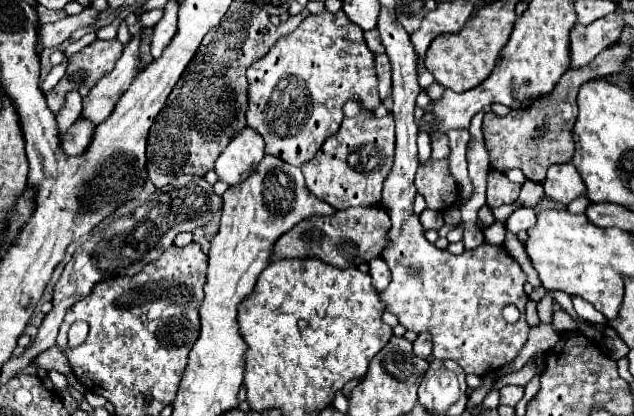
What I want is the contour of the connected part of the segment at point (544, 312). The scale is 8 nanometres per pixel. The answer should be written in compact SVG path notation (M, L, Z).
M544 295L544 297L538 301L536 309L538 309L538 317L540 317L542 323L552 323L552 315L554 315L552 303L554 303L552 295Z

